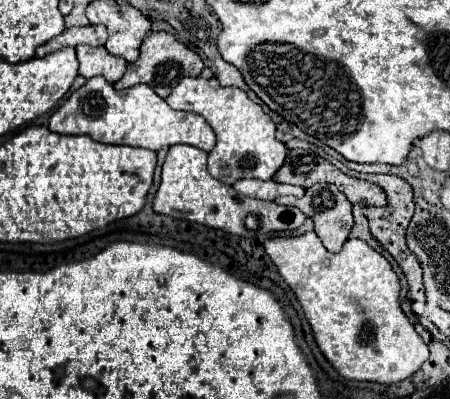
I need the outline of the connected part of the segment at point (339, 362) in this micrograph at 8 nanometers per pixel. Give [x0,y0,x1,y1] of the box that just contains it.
[264,231,430,383]

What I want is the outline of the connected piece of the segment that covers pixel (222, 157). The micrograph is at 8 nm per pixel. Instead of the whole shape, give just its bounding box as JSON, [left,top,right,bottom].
[166,77,286,185]

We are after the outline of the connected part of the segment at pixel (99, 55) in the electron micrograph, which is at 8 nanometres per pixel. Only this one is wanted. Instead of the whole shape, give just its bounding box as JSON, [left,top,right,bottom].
[76,45,126,83]

